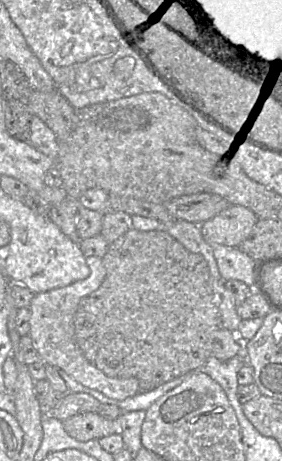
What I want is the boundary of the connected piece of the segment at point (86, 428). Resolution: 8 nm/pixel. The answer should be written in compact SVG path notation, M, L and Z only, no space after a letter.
M96 412L79 413L63 421L72 438L87 442L119 432L118 420L110 420Z

